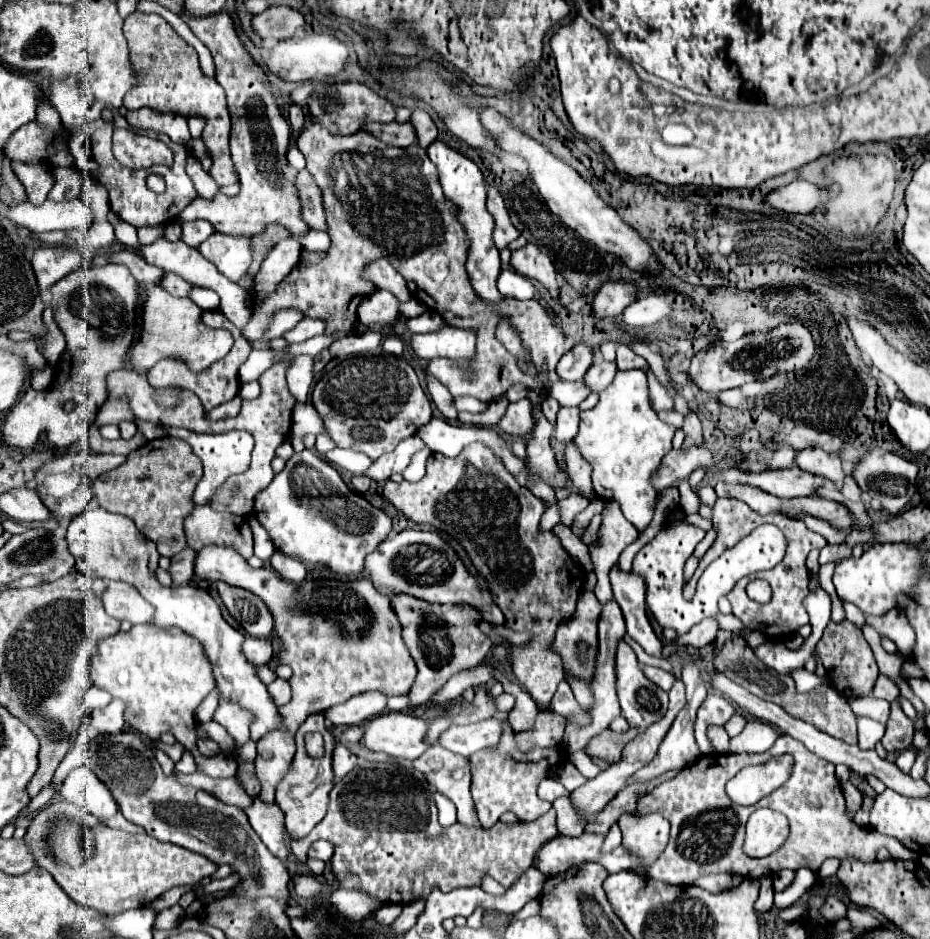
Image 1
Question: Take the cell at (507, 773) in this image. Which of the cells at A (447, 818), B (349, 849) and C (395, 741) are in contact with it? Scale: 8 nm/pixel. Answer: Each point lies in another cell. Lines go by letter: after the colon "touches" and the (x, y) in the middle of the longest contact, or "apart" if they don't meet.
A: apart
B: touches (536, 818)
C: apart

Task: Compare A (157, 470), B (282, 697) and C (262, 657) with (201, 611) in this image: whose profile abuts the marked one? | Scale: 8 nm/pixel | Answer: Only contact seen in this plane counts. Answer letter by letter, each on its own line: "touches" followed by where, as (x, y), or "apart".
A: touches (132, 520)
B: touches (272, 696)
C: touches (245, 654)

